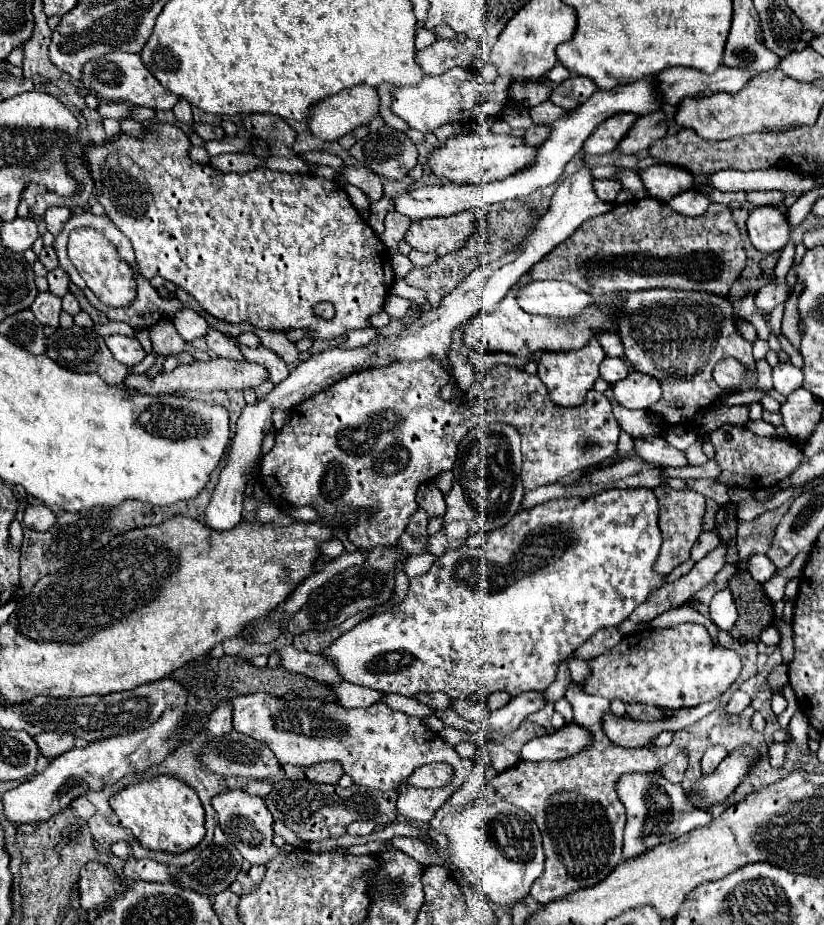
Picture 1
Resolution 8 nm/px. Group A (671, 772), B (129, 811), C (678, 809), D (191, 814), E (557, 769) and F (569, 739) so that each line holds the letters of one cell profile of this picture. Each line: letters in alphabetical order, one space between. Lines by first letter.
A
B D
C
E
F

